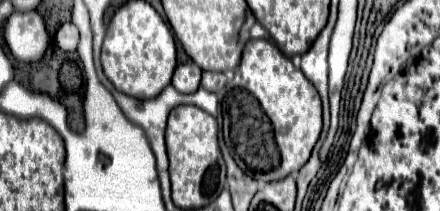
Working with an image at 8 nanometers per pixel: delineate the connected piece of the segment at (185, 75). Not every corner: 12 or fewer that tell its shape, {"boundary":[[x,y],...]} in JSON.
{"boundary":[[194,62],[180,64],[172,84],[182,94],[200,88],[202,70]]}

